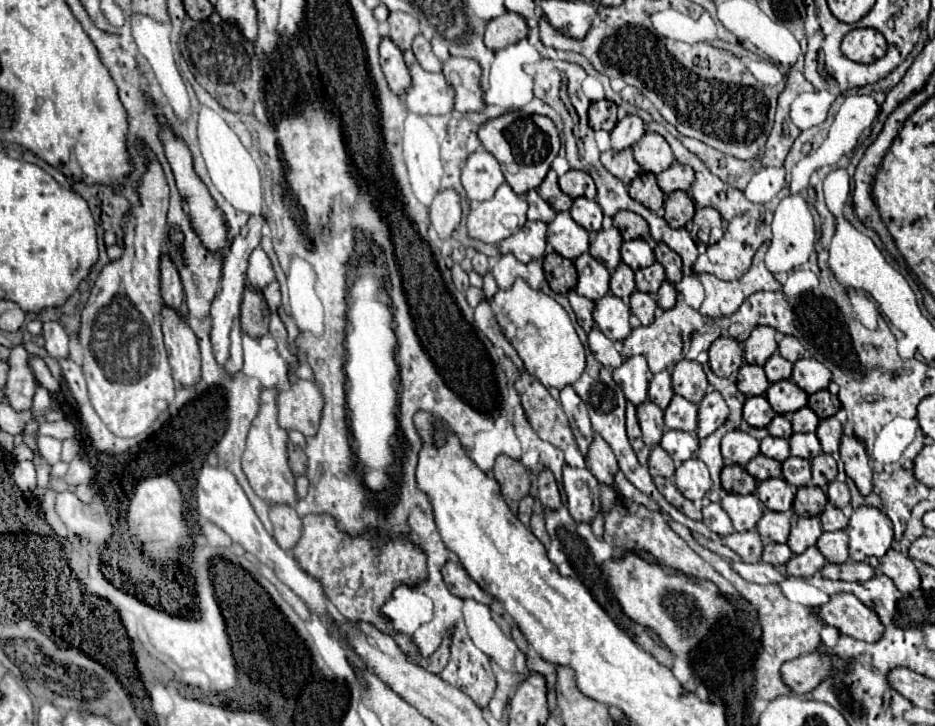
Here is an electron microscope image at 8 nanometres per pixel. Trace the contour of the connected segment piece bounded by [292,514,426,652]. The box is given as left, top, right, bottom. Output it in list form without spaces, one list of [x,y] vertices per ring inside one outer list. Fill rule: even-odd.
[[[310,514],[302,518],[302,538],[292,548],[292,556],[308,576],[322,584],[326,598],[346,620],[364,620],[374,624],[382,632],[390,634],[404,652],[416,648],[410,638],[396,634],[390,622],[380,614],[382,604],[390,598],[398,584],[416,584],[426,578],[426,556],[408,538],[386,538],[386,542],[374,540],[370,534],[350,538],[336,528],[336,520],[330,520],[328,514]]]

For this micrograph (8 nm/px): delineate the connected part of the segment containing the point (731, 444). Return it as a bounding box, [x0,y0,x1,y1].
[722,430,760,466]

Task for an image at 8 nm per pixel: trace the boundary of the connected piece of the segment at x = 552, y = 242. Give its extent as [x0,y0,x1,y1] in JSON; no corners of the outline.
[546,212,590,260]

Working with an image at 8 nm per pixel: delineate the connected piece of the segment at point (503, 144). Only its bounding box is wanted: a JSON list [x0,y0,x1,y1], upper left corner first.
[478,112,560,194]

